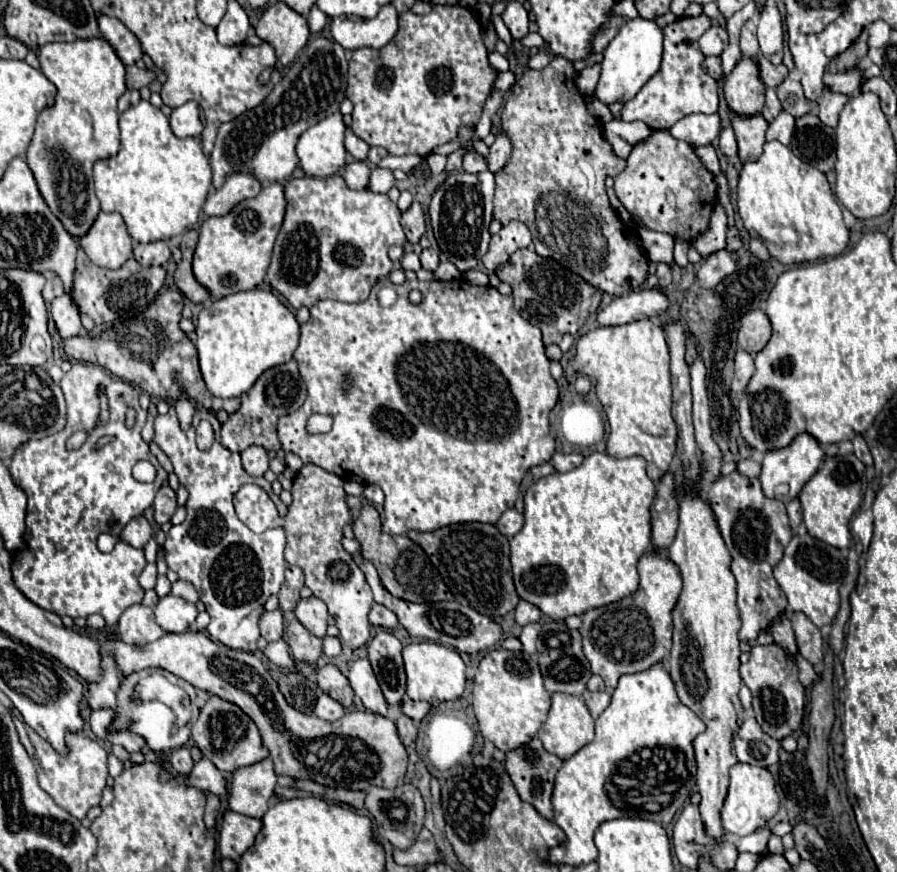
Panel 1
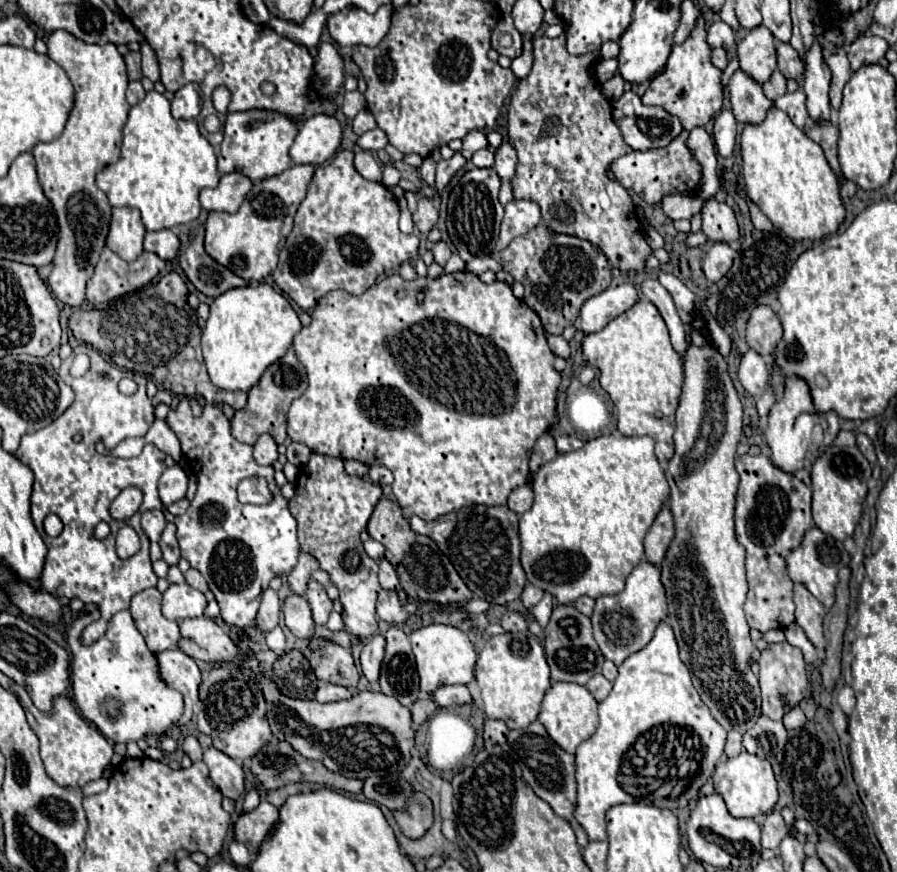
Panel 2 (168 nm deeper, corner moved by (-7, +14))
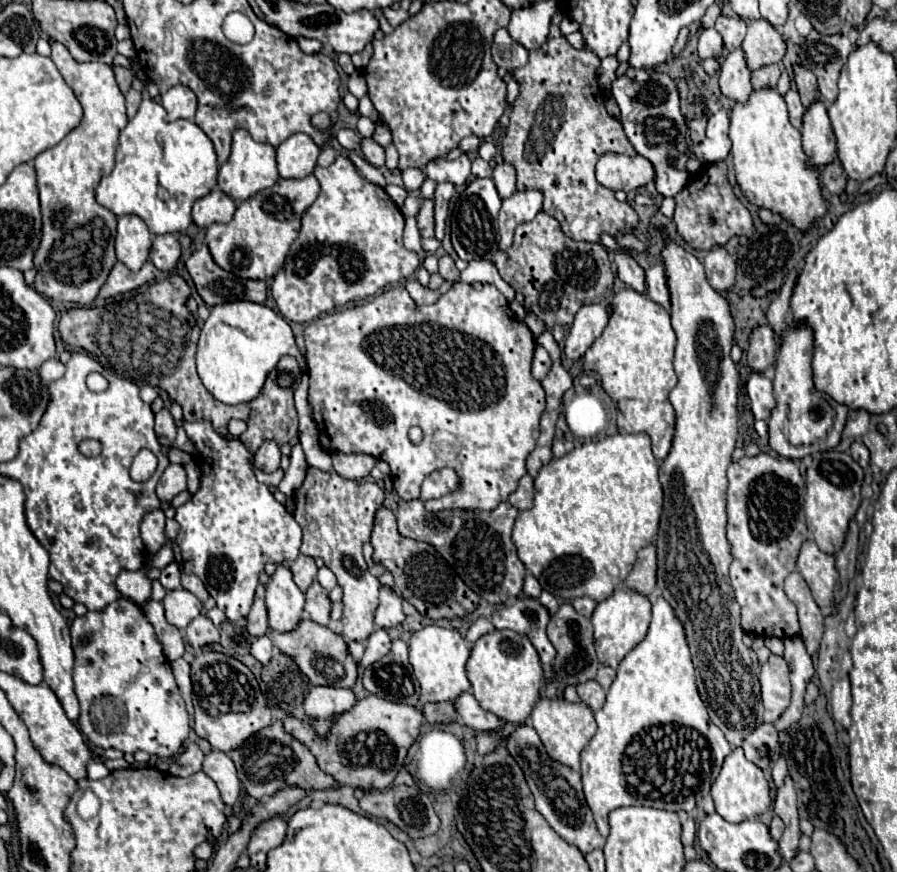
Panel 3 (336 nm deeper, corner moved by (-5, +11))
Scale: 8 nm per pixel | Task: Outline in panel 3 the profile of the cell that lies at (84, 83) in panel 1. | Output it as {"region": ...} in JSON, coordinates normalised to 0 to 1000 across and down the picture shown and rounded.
{"region":[[[56,46],[56,53],[56,67],[89,115],[94,135],[69,163],[38,181],[47,239],[47,278],[38,294],[42,310],[38,330],[56,344],[91,351],[107,342],[129,300],[129,245],[107,232],[105,218],[109,209],[127,193],[132,154],[140,144],[143,135],[138,108],[127,92],[125,73],[85,71],[71,50]]]}

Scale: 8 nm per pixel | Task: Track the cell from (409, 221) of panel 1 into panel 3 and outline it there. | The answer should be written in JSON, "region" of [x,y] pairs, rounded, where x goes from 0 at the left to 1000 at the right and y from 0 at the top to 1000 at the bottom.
{"region":[[[473,229],[473,232],[470,232],[468,243],[466,243],[466,248],[464,248],[464,255],[466,255],[468,268],[470,268],[473,273],[484,271],[484,232],[482,232],[482,229]]]}

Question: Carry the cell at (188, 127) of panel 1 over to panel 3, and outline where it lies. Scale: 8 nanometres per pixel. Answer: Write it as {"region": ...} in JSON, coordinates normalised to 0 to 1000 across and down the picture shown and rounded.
{"region":[[[194,99],[181,110],[181,122],[185,124],[190,140],[201,138],[201,135],[214,138],[219,122],[221,122],[221,115],[219,115],[216,106],[212,106],[212,101]]]}

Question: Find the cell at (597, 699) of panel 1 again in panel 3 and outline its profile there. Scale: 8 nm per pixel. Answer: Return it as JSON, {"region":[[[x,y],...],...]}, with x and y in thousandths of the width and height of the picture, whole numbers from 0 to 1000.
{"region":[[[664,780],[644,784],[644,796],[647,796],[647,803],[651,807],[656,807],[660,814],[667,814],[676,803],[676,791]]]}

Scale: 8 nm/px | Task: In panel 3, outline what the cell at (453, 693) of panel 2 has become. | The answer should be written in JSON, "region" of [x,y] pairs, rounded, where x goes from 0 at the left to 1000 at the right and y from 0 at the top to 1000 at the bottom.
{"region":[[[515,794],[515,798],[504,803],[504,807],[506,807],[506,814],[511,817],[513,828],[528,835],[531,839],[533,837],[548,837],[548,835],[560,830],[557,823],[553,823],[551,819],[537,814],[535,807],[531,805],[531,800],[524,794]]]}

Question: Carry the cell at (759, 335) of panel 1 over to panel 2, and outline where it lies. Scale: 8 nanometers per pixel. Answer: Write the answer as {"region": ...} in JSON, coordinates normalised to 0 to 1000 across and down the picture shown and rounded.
{"region":[[[845,350],[834,366],[832,391],[836,400],[849,409],[861,409],[867,391],[872,389],[872,373],[867,361],[856,350]]]}

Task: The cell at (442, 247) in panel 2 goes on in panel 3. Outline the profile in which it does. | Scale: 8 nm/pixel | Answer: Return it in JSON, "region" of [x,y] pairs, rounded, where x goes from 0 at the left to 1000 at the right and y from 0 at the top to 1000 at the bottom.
{"region":[[[495,291],[495,294],[491,294],[488,296],[488,303],[491,303],[491,317],[495,319],[495,321],[511,321],[511,307],[506,305],[506,298],[499,294],[499,291]]]}

